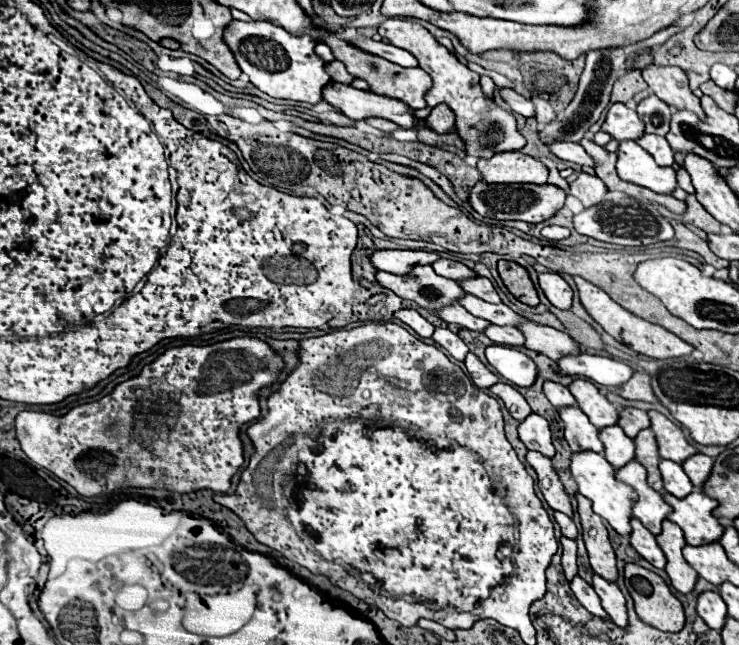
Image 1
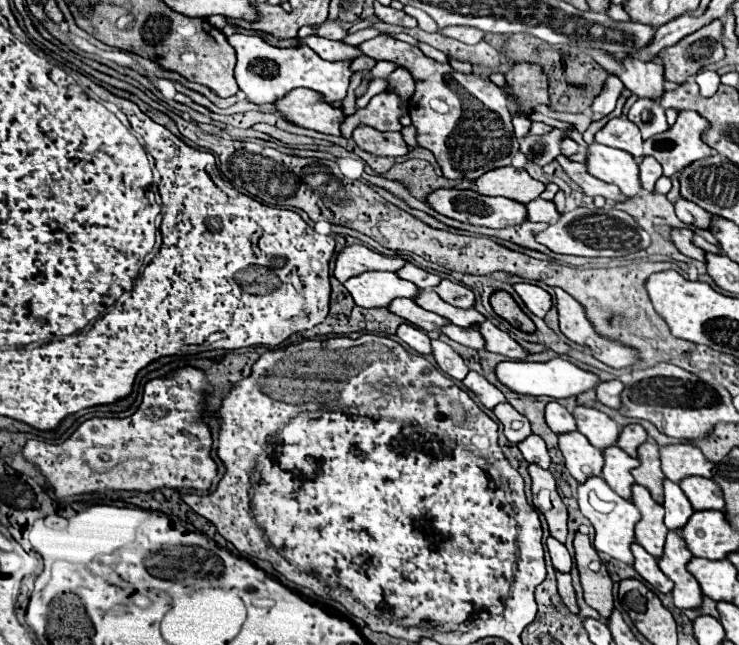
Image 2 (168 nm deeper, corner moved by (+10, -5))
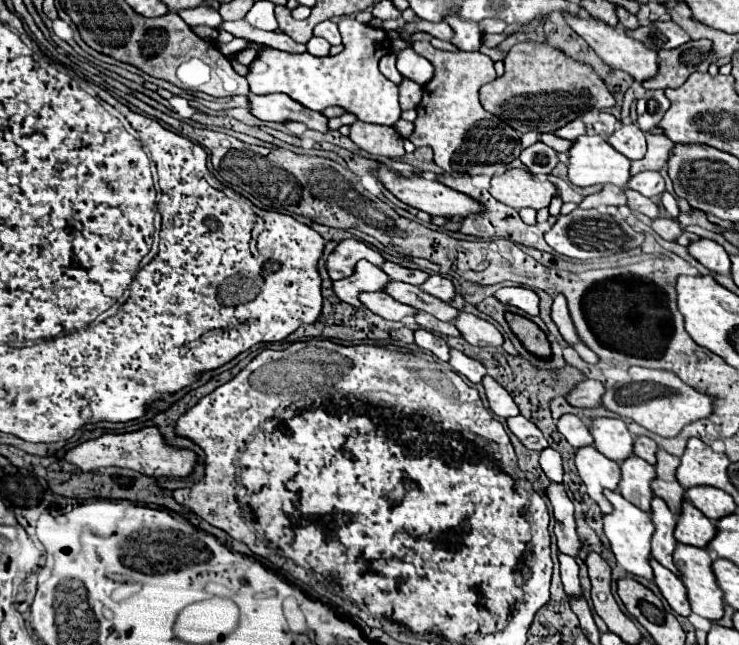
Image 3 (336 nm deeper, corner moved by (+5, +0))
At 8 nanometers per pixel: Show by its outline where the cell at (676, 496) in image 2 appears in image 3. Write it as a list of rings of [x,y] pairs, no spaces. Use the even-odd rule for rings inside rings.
[[[683,500],[683,508],[677,516],[675,538],[683,544],[693,544],[705,548],[705,544],[715,536],[715,526],[699,508],[695,508],[689,500]]]

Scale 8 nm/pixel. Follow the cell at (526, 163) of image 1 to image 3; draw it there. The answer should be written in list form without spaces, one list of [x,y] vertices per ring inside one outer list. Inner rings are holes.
[[[509,168],[505,174],[491,178],[489,194],[513,208],[531,206],[539,210],[543,206],[549,206],[555,194],[555,186],[549,180],[541,180],[527,170]]]

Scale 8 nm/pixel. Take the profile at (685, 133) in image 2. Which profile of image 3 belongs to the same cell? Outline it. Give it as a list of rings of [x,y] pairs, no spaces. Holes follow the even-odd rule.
[[[663,132],[647,134],[647,154],[641,160],[631,162],[631,174],[643,170],[661,170],[667,166],[667,160],[675,148],[675,142],[663,136]]]

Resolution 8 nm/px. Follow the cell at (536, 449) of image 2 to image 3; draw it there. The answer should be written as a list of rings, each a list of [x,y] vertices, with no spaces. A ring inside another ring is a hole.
[[[543,448],[543,452],[539,452],[539,464],[541,464],[543,472],[549,476],[549,480],[563,482],[561,456],[559,456],[557,450],[553,450],[553,448]]]

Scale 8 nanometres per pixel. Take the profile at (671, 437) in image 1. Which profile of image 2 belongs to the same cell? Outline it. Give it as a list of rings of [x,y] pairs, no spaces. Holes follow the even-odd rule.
[[[678,443],[662,447],[662,471],[666,479],[680,483],[684,477],[706,477],[712,479],[714,463],[708,461],[698,447],[692,443]]]

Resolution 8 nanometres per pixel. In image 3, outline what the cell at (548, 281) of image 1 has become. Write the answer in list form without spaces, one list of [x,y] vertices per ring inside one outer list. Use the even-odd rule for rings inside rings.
[[[505,286],[505,288],[497,290],[495,296],[501,302],[505,302],[505,304],[521,308],[529,316],[537,316],[539,314],[539,296],[531,288],[525,288],[525,286]]]

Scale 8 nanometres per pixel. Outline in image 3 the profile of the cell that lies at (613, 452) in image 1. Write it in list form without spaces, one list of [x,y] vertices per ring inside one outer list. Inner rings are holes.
[[[635,454],[623,460],[621,464],[621,480],[619,480],[619,492],[633,502],[637,508],[649,512],[649,504],[653,498],[651,492],[651,480],[655,478],[655,468]]]

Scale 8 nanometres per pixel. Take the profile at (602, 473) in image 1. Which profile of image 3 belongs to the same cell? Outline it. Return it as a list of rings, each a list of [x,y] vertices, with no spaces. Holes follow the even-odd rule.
[[[605,492],[605,498],[611,502],[613,512],[603,514],[603,530],[605,530],[605,536],[611,544],[611,550],[617,558],[619,566],[625,568],[629,574],[653,580],[653,572],[651,572],[651,566],[649,566],[649,558],[651,558],[649,540],[655,532],[655,526],[653,526],[649,514],[643,512],[641,508],[635,508],[635,504],[625,500],[619,492]]]

